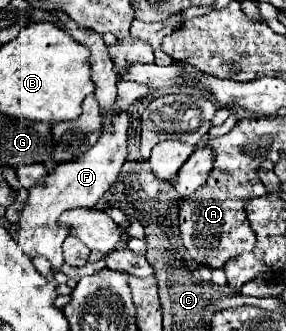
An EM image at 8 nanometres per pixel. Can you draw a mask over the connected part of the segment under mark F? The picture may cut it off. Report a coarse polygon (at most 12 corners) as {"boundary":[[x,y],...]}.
{"boundary":[[128,113],[30,189],[18,243],[62,265],[60,215],[94,209],[128,159]]}

